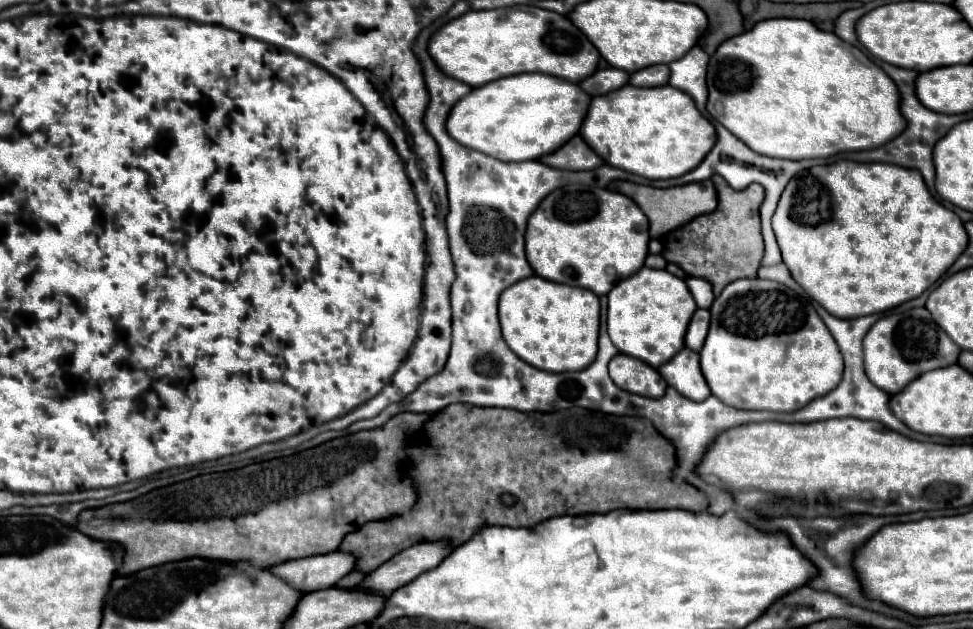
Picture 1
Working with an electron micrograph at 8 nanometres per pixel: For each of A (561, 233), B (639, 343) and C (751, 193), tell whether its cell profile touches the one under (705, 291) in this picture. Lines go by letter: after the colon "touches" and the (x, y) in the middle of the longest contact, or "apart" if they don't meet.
A: apart
B: touches (690, 293)
C: touches (704, 280)

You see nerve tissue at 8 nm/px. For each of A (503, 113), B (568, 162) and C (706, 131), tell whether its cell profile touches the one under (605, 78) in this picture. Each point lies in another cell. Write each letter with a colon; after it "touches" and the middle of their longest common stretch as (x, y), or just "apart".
A: touches (585, 90)
B: apart
C: touches (612, 91)

